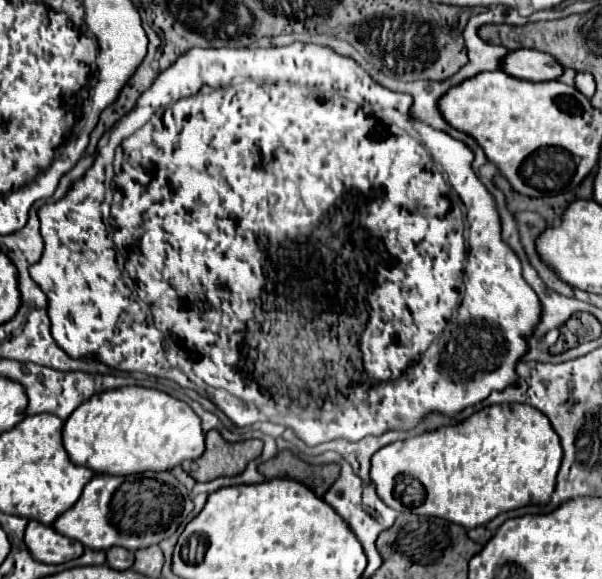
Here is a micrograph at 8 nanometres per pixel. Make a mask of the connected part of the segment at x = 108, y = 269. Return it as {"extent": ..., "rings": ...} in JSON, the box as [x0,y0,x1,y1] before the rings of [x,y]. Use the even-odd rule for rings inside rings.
{"extent":[29,41,541,447],"rings":[[[297,41],[287,47],[269,47],[269,49],[221,47],[221,49],[189,49],[189,53],[183,53],[169,69],[161,71],[161,77],[157,77],[151,83],[151,87],[139,97],[135,108],[108,131],[109,145],[115,146],[112,157],[113,161],[115,154],[115,161],[113,161],[115,175],[111,183],[113,203],[111,203],[111,219],[109,219],[109,225],[113,229],[113,239],[105,229],[105,223],[101,219],[101,209],[99,209],[105,191],[106,165],[104,158],[98,152],[91,165],[93,169],[89,167],[89,171],[71,185],[71,189],[61,201],[47,203],[43,207],[49,209],[37,213],[41,221],[41,237],[45,243],[45,251],[41,261],[35,263],[29,271],[31,271],[31,279],[47,295],[49,301],[47,313],[51,319],[51,335],[55,343],[69,357],[75,359],[89,357],[119,371],[143,371],[155,377],[171,379],[181,387],[195,389],[199,395],[219,405],[219,409],[225,411],[225,415],[233,421],[235,427],[251,425],[257,419],[273,421],[283,427],[289,427],[309,447],[333,439],[359,441],[367,435],[383,435],[387,431],[409,431],[427,413],[439,411],[451,417],[461,409],[487,399],[491,391],[501,391],[505,389],[505,385],[513,385],[513,381],[517,381],[515,367],[519,359],[527,353],[529,349],[527,339],[533,335],[537,321],[541,317],[541,301],[537,293],[531,289],[531,285],[523,279],[519,257],[501,239],[501,219],[497,213],[497,203],[495,197],[487,191],[487,187],[477,179],[471,167],[475,159],[473,151],[465,143],[453,139],[443,131],[425,125],[423,121],[415,123],[415,129],[421,135],[421,141],[417,141],[405,129],[391,123],[383,113],[385,107],[393,107],[407,115],[411,105],[413,105],[413,97],[377,85],[375,79],[359,63],[355,63],[345,55],[339,55],[337,51],[325,45]],[[435,163],[441,163],[451,187],[459,193],[465,206],[469,231],[466,263],[463,215],[455,207],[451,207],[451,199],[449,199],[451,189],[443,179],[443,175],[435,171],[437,169]],[[113,243],[117,245],[117,249],[121,249],[121,255],[125,259],[125,271],[131,277],[131,289],[123,281],[121,269],[115,259]],[[463,281],[462,299],[460,307],[457,308],[459,317],[455,323],[457,327],[455,345],[435,345],[437,333],[441,333],[441,329],[445,329],[445,325],[449,325],[449,321],[453,319],[453,309],[459,303]],[[171,339],[177,343],[179,349],[187,351],[191,369],[205,383],[203,387],[191,383],[187,375],[179,369],[179,353],[171,349]],[[237,377],[241,377],[241,397],[237,397]]]}

